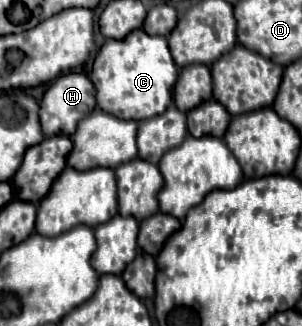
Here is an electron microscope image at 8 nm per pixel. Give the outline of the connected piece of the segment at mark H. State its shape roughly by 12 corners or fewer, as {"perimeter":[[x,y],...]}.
{"perimeter":[[82,73],[58,77],[44,93],[46,137],[72,135],[96,107]]}

